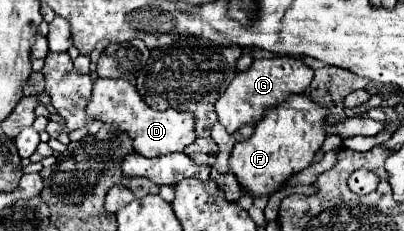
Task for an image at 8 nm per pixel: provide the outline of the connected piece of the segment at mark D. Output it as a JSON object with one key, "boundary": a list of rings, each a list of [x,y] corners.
{"boundary":[[[96,79],[92,99],[86,107],[88,119],[112,123],[118,131],[126,131],[134,141],[134,151],[144,157],[160,157],[174,151],[184,151],[194,141],[194,115],[178,109],[156,111],[148,107],[138,95],[136,87],[122,79]]]}

